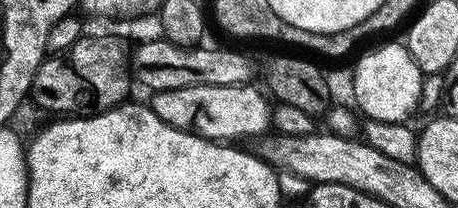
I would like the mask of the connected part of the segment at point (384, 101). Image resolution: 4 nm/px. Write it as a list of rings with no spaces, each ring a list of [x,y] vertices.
[[[406,44],[383,45],[380,49],[375,49],[372,53],[367,53],[355,65],[355,101],[359,104],[358,112],[364,118],[372,121],[401,121],[406,122],[407,116],[417,109],[419,96],[423,90],[424,74],[417,67],[417,63],[411,58],[410,51]]]

